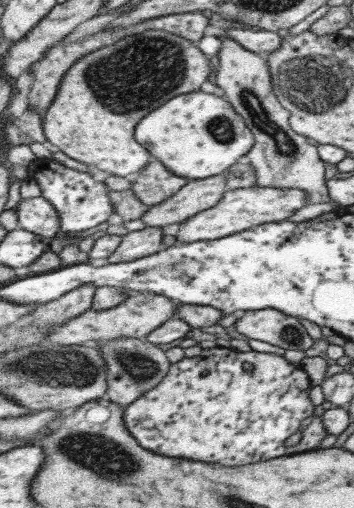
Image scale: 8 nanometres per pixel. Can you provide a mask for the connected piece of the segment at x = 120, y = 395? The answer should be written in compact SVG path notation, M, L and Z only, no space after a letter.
M118 336L111 340L96 340L91 343L91 347L95 347L105 361L105 396L107 396L107 400L118 404L121 408L131 404L131 401L137 400L144 392L153 388L165 376L170 365L164 351L144 338Z

